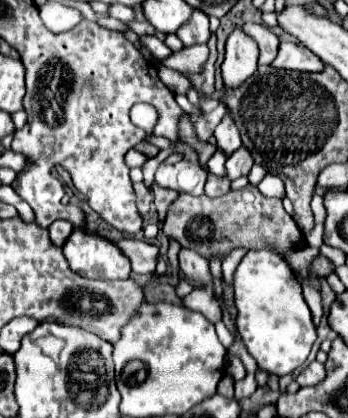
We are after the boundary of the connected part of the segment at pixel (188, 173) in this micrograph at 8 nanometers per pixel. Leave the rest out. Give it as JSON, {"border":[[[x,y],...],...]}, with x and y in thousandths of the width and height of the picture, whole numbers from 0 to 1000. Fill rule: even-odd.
{"border":[[[520,383],[509,392],[463,392],[445,416],[451,440],[555,469],[583,464],[589,431],[595,431],[595,411],[549,383]]]}

